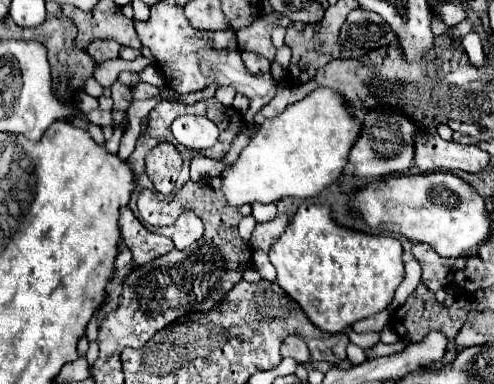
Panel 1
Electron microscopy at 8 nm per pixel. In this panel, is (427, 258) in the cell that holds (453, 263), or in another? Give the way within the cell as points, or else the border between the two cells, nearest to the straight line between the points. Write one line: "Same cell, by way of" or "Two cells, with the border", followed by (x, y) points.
Same cell, by way of (440, 261)

